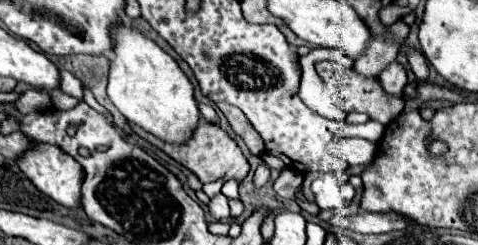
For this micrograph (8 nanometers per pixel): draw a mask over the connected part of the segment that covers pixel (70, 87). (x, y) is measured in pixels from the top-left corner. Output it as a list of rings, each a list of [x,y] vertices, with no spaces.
[[[59,70],[59,76],[61,76],[61,90],[65,94],[71,94],[71,96],[83,100],[83,86],[81,86],[81,82],[67,70]]]

